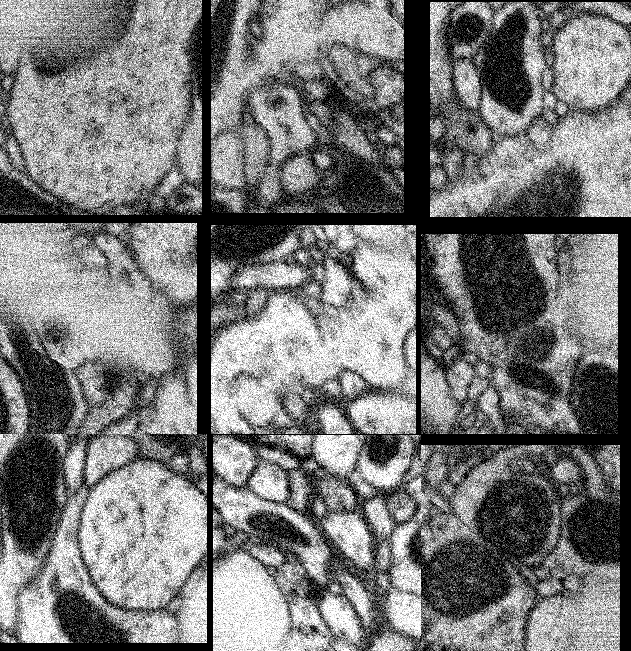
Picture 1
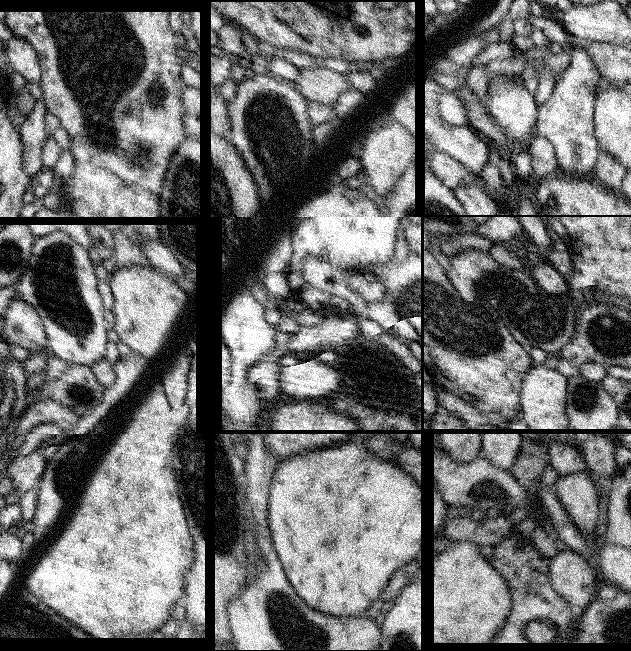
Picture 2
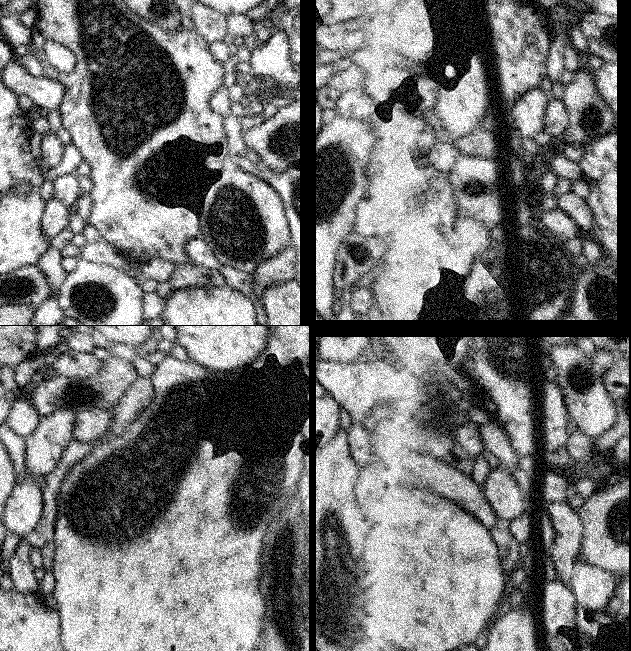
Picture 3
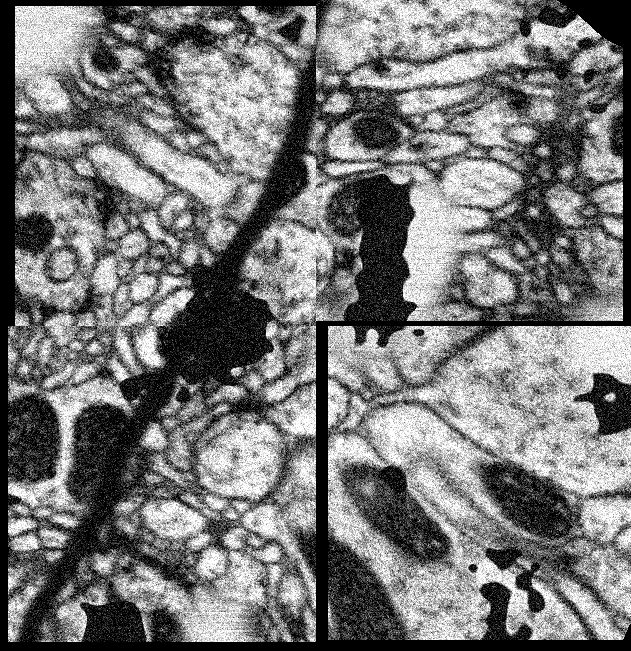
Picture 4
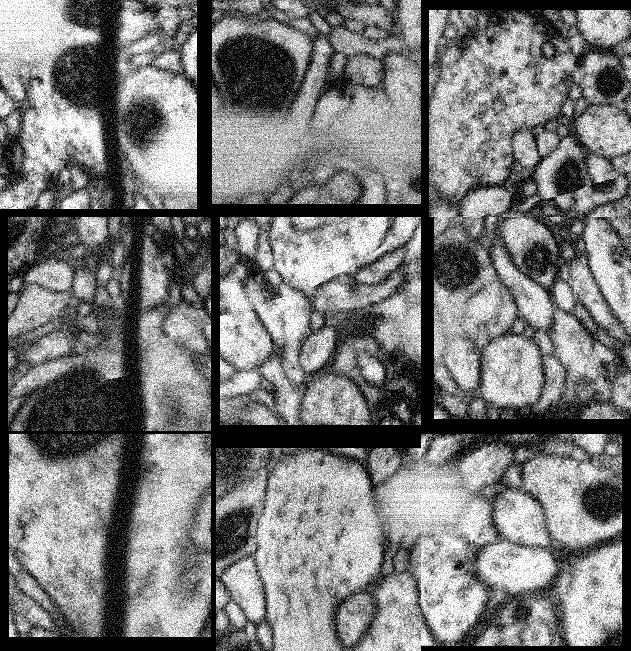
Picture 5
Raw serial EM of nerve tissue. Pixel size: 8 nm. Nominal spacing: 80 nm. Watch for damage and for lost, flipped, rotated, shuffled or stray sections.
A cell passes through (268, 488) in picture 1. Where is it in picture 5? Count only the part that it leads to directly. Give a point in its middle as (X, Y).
(462, 357)

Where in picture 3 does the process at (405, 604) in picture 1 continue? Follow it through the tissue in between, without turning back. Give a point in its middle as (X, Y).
(588, 589)

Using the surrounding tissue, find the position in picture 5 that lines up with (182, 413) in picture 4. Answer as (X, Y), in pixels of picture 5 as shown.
(133, 173)

